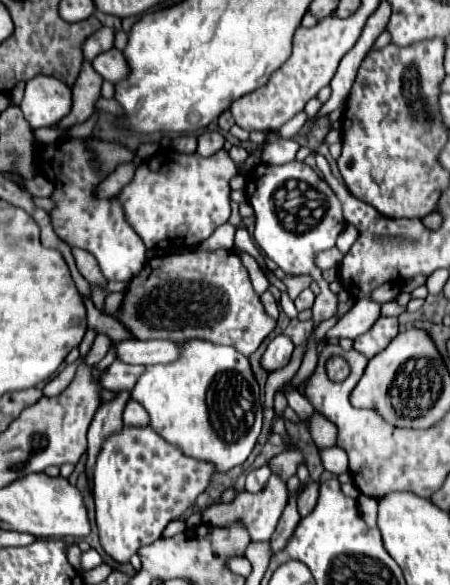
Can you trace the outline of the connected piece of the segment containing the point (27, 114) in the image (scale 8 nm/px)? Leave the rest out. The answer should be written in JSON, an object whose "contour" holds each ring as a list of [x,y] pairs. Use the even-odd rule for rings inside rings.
{"contour":[[[36,76],[26,82],[20,110],[32,130],[44,126],[56,126],[72,106],[70,88],[50,76]]]}

